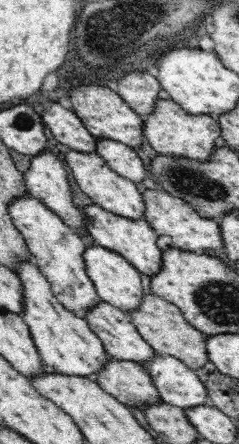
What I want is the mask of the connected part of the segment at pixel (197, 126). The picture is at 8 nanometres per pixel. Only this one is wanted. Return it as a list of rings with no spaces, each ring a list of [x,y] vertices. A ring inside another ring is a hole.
[[[157,99],[153,114],[144,120],[144,139],[159,154],[171,154],[179,157],[207,162],[213,150],[215,140],[221,137],[221,127],[216,118],[205,114],[188,114],[173,99]]]

